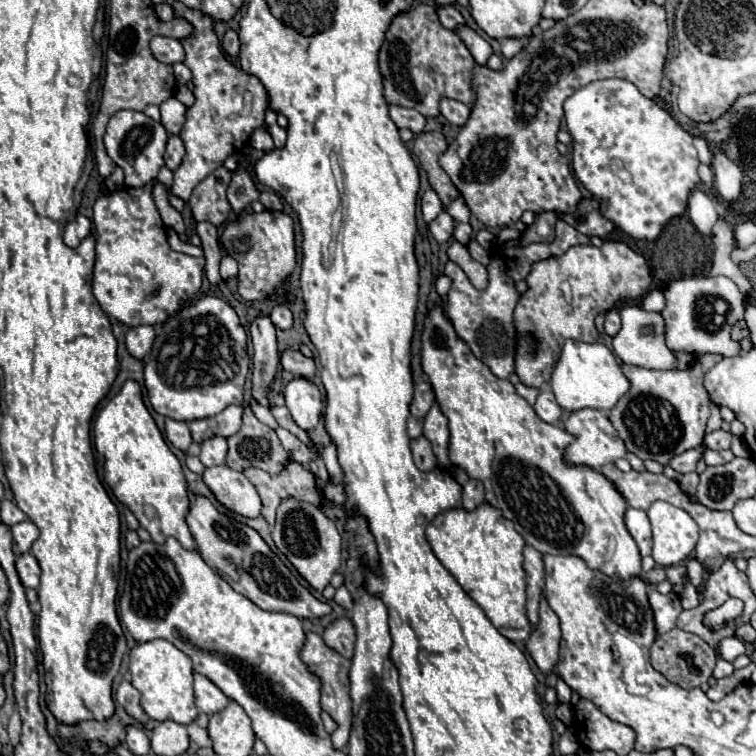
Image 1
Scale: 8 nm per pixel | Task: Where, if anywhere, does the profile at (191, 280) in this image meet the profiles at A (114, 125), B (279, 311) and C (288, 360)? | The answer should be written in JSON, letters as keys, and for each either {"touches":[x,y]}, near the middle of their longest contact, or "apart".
{"A":{"touches":[140,186]},"B":"apart","C":"apart"}

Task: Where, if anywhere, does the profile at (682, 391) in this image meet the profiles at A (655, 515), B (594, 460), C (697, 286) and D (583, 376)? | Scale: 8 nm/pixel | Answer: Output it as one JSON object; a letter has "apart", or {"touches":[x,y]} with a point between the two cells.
{"A":"apart","B":{"touches":[618,434]},"C":{"touches":[709,353]},"D":{"touches":[628,382]}}

